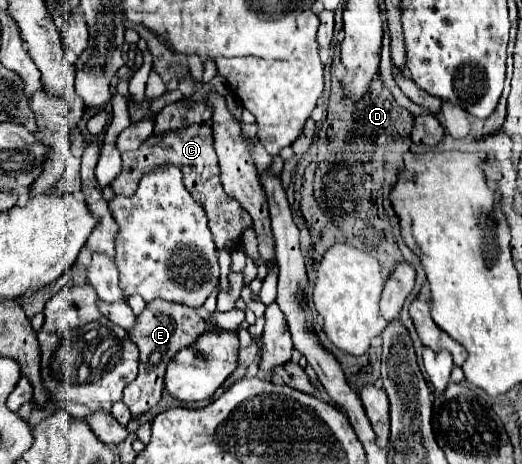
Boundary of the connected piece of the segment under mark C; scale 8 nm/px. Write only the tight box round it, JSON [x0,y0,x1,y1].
[111,124,253,252]

